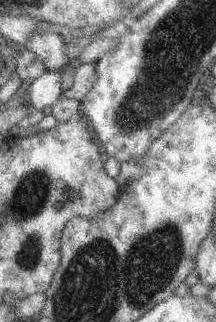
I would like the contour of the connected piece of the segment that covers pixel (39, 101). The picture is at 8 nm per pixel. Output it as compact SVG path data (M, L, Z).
M45 71L37 79L33 79L31 85L27 87L27 99L31 103L31 109L35 111L47 111L59 95L61 95L59 71Z

